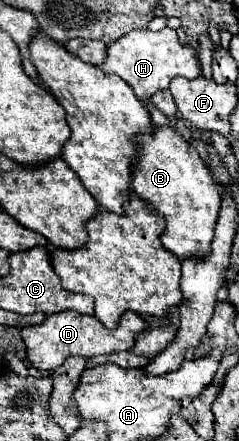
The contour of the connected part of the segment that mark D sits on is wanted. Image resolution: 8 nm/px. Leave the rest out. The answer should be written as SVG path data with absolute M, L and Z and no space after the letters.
M64 311L58 315L48 315L42 325L22 327L20 335L26 343L26 357L32 363L32 367L36 367L38 371L54 371L72 355L94 357L94 355L110 355L116 351L130 351L130 347L134 347L134 335L144 329L146 329L144 319L132 311L122 317L122 323L118 323L114 331L106 331L106 327L102 327L102 323L98 323L94 315Z

